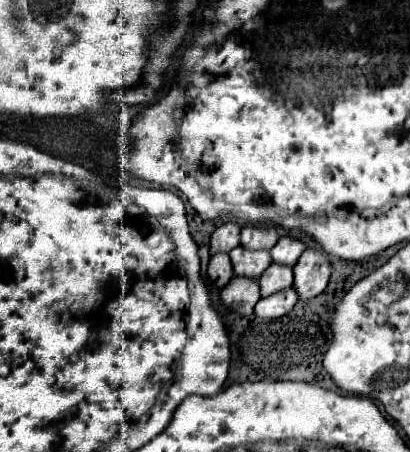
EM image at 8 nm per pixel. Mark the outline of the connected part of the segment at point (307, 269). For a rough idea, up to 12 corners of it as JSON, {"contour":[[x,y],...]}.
{"contour":[[306,249],[294,265],[300,299],[318,297],[330,279],[320,249]]}

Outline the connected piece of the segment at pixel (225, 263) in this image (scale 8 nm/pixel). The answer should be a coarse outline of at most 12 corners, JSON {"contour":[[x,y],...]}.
{"contour":[[214,255],[208,279],[222,289],[232,277],[230,257]]}

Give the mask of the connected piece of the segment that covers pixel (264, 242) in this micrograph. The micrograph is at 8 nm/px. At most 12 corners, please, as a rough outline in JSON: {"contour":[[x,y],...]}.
{"contour":[[274,225],[242,227],[240,247],[272,249],[278,241]]}

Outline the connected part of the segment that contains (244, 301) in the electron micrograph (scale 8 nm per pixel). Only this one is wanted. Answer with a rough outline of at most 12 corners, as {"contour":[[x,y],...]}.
{"contour":[[234,277],[220,301],[230,311],[252,315],[258,281]]}

